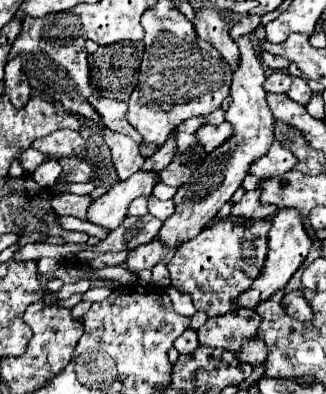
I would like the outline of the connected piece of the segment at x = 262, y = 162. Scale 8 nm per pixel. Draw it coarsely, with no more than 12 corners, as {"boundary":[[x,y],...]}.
{"boundary":[[282,141],[250,165],[250,175],[270,177],[290,171],[298,159]]}

